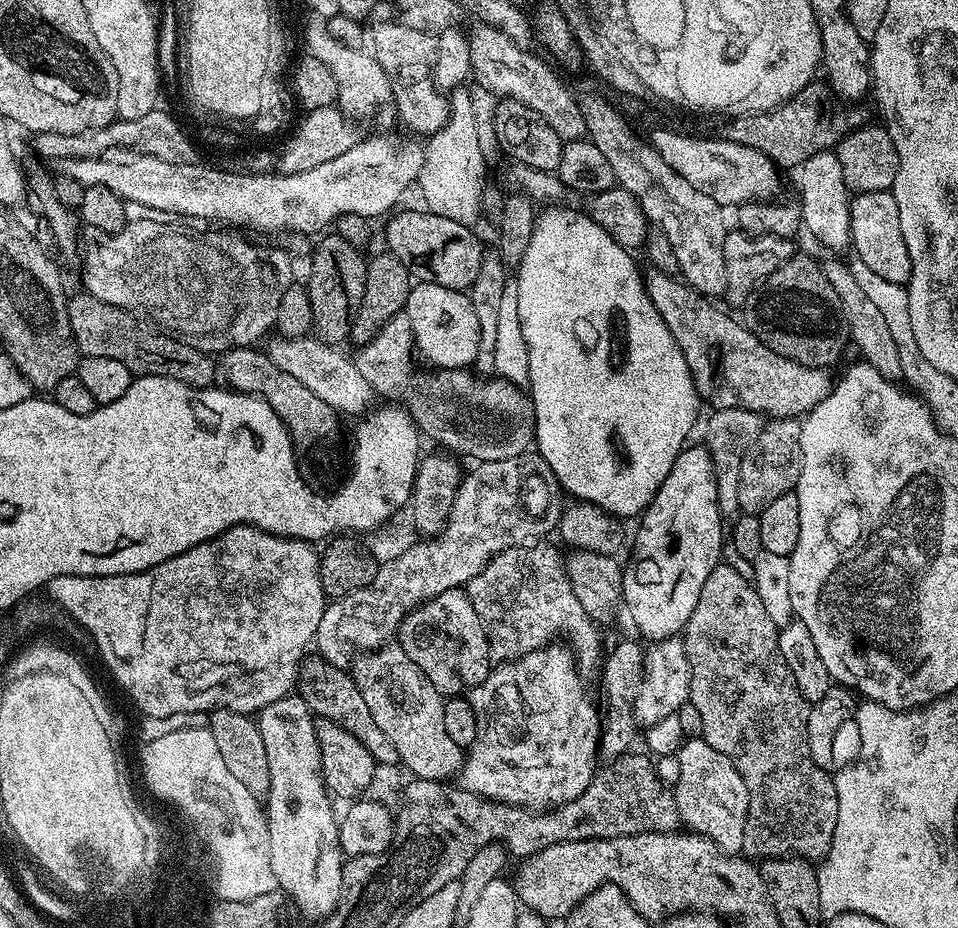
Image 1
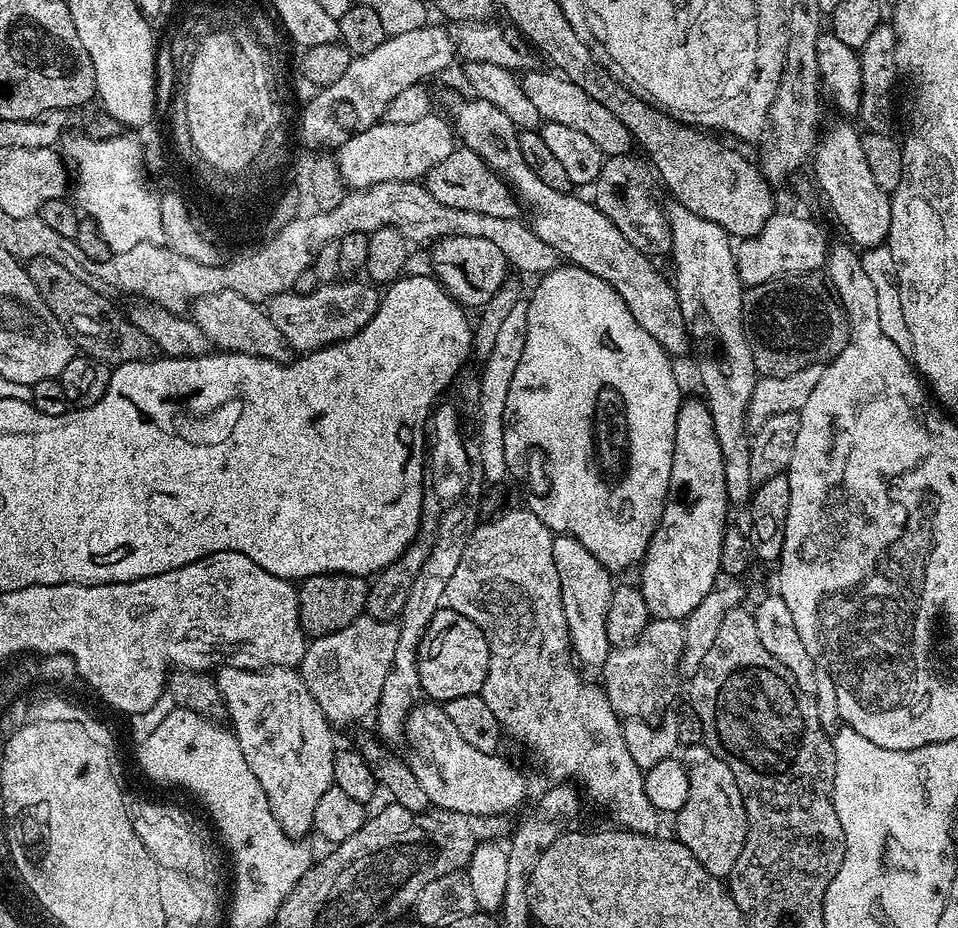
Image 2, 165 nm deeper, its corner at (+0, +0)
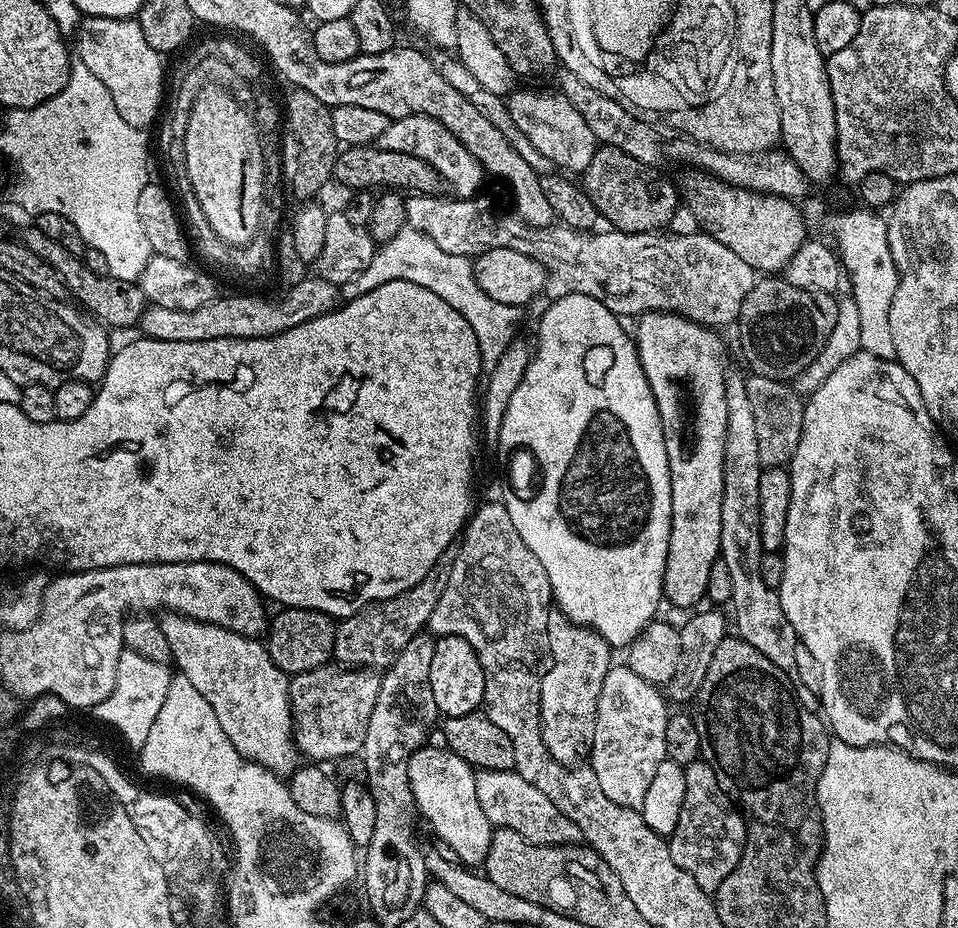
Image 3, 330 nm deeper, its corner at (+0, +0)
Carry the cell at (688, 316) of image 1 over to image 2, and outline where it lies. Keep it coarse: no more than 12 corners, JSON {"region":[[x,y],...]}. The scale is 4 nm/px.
{"region":[[498,106],[455,135],[508,181],[557,257],[607,280],[669,357],[690,337],[673,281],[595,203],[550,190]]}

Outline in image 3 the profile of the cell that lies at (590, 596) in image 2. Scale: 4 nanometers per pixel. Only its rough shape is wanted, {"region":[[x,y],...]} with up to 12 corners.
{"region":[[548,614],[540,729],[558,763],[592,751],[614,649]]}

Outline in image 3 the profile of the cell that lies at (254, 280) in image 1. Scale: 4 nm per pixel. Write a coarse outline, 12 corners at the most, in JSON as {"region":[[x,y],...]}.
{"region":[[412,194],[446,254],[518,250],[543,295],[621,318],[735,325],[758,273],[703,231],[530,226],[481,198]]}

